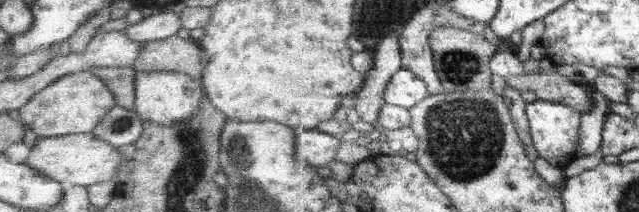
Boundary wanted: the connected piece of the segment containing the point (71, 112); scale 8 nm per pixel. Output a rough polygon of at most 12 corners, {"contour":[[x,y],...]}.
{"contour":[[94,74],[51,81],[17,109],[38,138],[88,133],[115,106]]}

